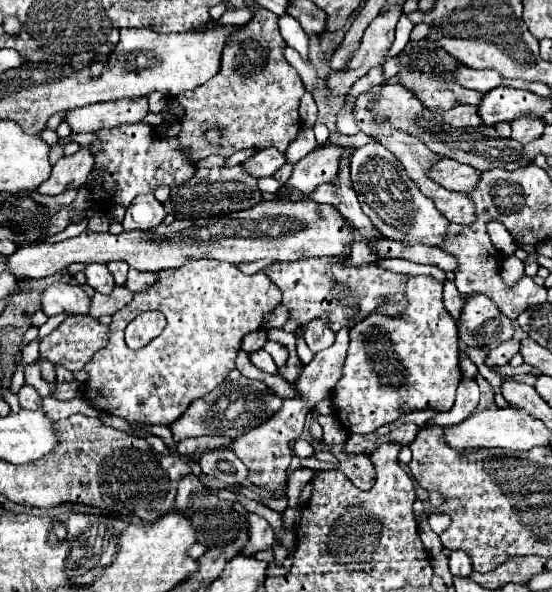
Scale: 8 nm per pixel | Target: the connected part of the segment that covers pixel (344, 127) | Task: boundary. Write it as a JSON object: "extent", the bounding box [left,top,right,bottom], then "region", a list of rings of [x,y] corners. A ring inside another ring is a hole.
{"extent":[336,96,358,134],"region":[[[348,96],[346,98],[346,104],[340,108],[340,112],[338,112],[338,122],[336,122],[336,126],[338,126],[338,132],[340,134],[356,134],[358,132],[358,126],[354,124],[354,120],[352,120],[352,108],[354,108],[354,98],[352,96]]]}

